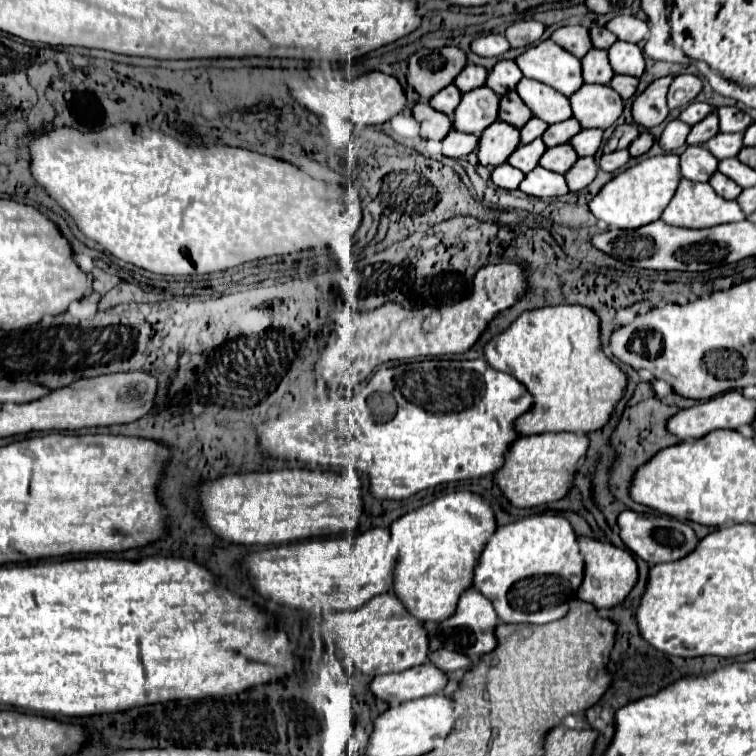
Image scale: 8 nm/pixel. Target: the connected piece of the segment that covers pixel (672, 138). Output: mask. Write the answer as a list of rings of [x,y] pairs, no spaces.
[[[673,120],[667,124],[667,128],[663,130],[663,136],[659,138],[659,144],[663,150],[671,152],[671,150],[677,150],[685,144],[685,138],[687,134],[691,132],[691,126],[681,122],[681,120]]]

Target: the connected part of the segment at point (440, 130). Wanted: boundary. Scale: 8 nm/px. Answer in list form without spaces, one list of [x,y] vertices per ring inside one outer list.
[[[417,104],[413,116],[421,124],[421,136],[427,140],[443,140],[451,132],[451,116],[433,110],[429,104]]]

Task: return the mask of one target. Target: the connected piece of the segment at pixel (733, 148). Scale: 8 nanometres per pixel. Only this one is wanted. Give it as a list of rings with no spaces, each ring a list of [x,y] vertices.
[[[719,132],[715,138],[711,138],[709,142],[705,142],[705,148],[717,156],[719,160],[723,158],[733,158],[741,152],[743,148],[743,134],[723,134]]]

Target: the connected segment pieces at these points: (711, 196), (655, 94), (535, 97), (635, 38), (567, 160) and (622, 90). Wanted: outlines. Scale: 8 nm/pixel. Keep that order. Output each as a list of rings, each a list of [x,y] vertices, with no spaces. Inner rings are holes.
[[[681,180],[671,204],[665,208],[663,222],[671,226],[683,226],[683,228],[711,228],[727,222],[739,222],[745,220],[743,210],[739,208],[737,200],[725,200],[715,194],[711,184],[701,184],[701,182],[691,182],[691,180]]]
[[[671,76],[651,82],[645,92],[633,98],[631,114],[637,126],[653,128],[653,126],[659,126],[669,116],[667,86],[671,86]]]
[[[523,78],[517,84],[517,94],[523,98],[523,102],[531,108],[531,112],[541,118],[547,124],[563,122],[573,116],[571,112],[571,102],[567,96],[559,94],[557,90],[537,82],[537,80],[527,80]]]
[[[633,18],[633,22],[611,22],[611,32],[619,38],[619,40],[625,40],[625,42],[641,42],[643,38],[647,38],[649,34],[649,26],[647,22],[639,20],[639,18]]]
[[[561,144],[561,146],[553,146],[547,148],[547,152],[541,156],[539,164],[547,170],[553,170],[557,174],[565,174],[567,170],[571,170],[571,166],[579,160],[579,156],[575,154],[571,144]]]
[[[617,74],[613,80],[611,80],[611,88],[615,92],[619,92],[621,98],[629,100],[637,94],[637,86],[639,86],[639,78],[633,78],[633,76],[621,76]]]

